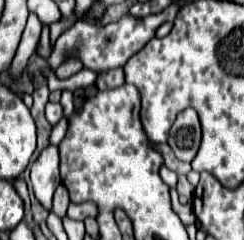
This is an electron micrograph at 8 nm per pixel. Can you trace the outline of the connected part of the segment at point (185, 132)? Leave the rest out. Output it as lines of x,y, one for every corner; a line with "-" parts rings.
194,109
182,111
168,135
168,145
182,161
192,161
200,147
200,121

